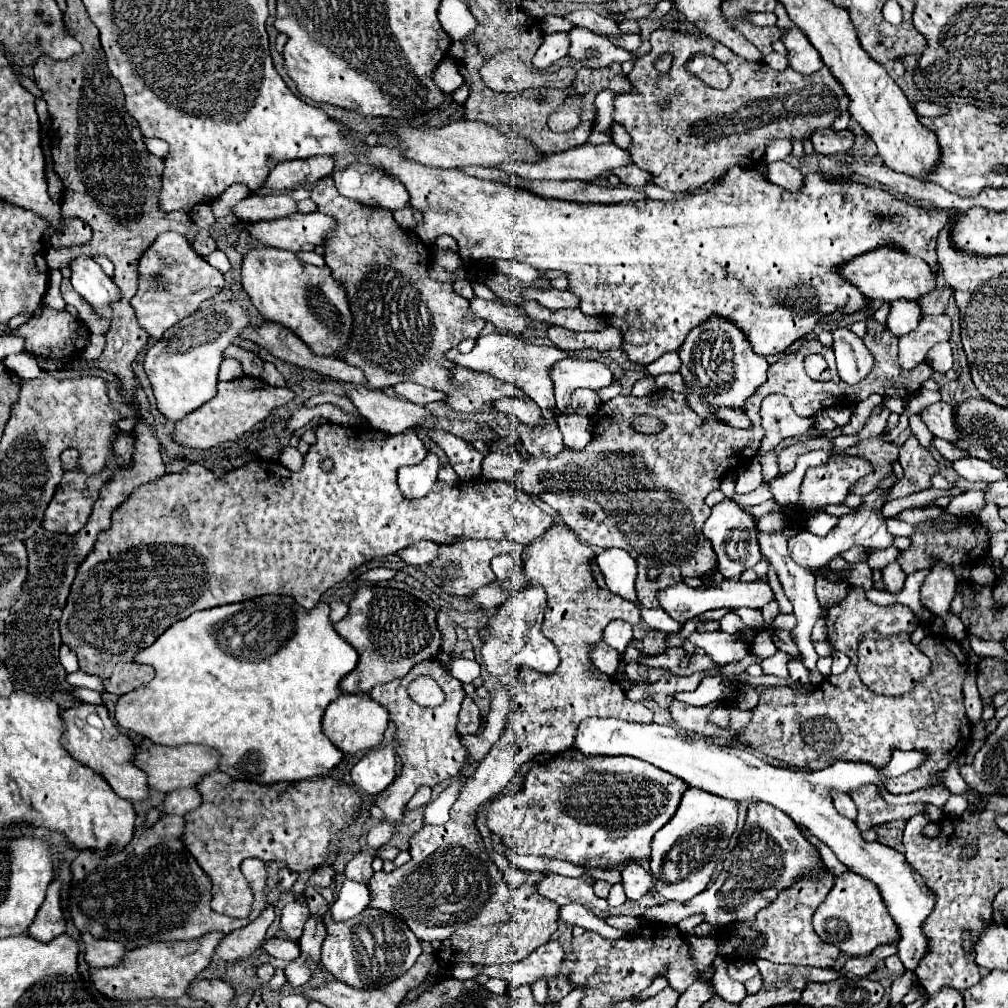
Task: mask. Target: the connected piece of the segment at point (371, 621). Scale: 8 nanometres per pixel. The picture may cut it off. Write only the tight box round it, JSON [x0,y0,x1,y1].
[334,586,442,692]

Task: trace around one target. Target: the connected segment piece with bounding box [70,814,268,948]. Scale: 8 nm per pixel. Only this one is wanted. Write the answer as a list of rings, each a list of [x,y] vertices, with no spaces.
[[[164,814],[152,826],[138,826],[124,850],[112,850],[106,856],[98,850],[84,850],[72,862],[74,904],[70,904],[70,914],[76,928],[96,938],[116,940],[128,948],[136,948],[160,940],[192,940],[210,930],[230,934],[252,922],[268,906],[262,892],[266,884],[262,860],[248,858],[240,865],[254,894],[250,916],[222,916],[210,908],[210,880],[206,872],[182,842],[184,824],[182,816]]]

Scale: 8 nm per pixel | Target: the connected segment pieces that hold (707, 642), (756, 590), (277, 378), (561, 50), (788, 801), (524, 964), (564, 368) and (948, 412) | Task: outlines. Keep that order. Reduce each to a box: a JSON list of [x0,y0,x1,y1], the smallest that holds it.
[[684,632,748,664],[658,558,774,624],[260,362,286,388],[532,32,570,70],[574,718,934,970],[484,940,564,986],[550,358,614,414],[920,402,962,442]]

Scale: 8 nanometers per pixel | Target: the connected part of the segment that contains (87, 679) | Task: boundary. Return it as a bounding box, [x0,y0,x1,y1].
[68,670,104,694]

